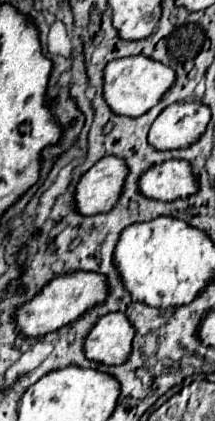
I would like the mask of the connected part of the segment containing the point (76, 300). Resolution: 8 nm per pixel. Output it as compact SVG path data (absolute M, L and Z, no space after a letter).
M74 271L54 277L40 289L38 295L34 295L30 301L22 303L16 309L16 333L26 339L44 337L46 333L58 331L60 327L74 323L84 311L88 311L88 307L92 307L92 303L100 303L100 299L104 299L104 275Z

